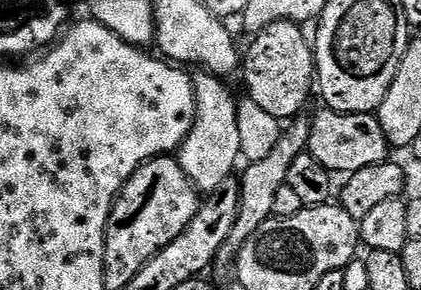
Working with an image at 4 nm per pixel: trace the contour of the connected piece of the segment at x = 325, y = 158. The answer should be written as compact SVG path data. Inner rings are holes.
M321 109L310 119L310 136L308 137L308 154L316 157L320 165L331 173L343 171L359 171L368 165L380 165L387 162L391 154L390 143L380 129L377 114L340 113L329 109Z

